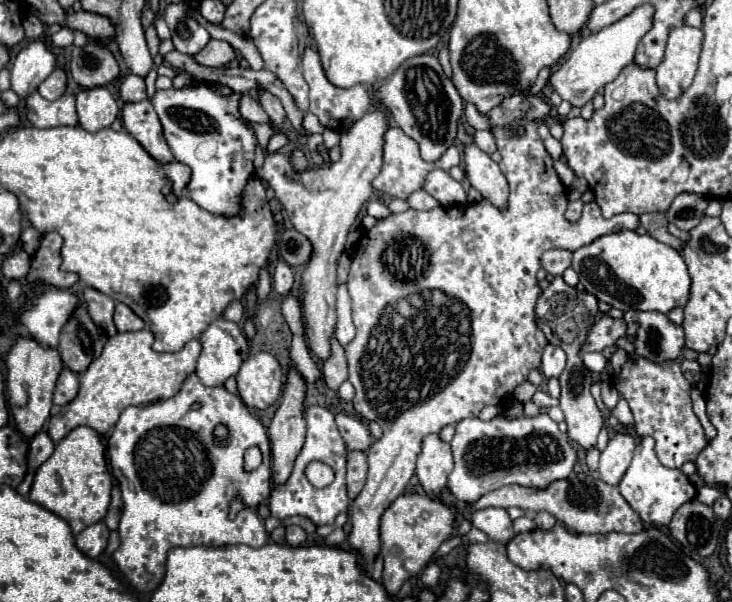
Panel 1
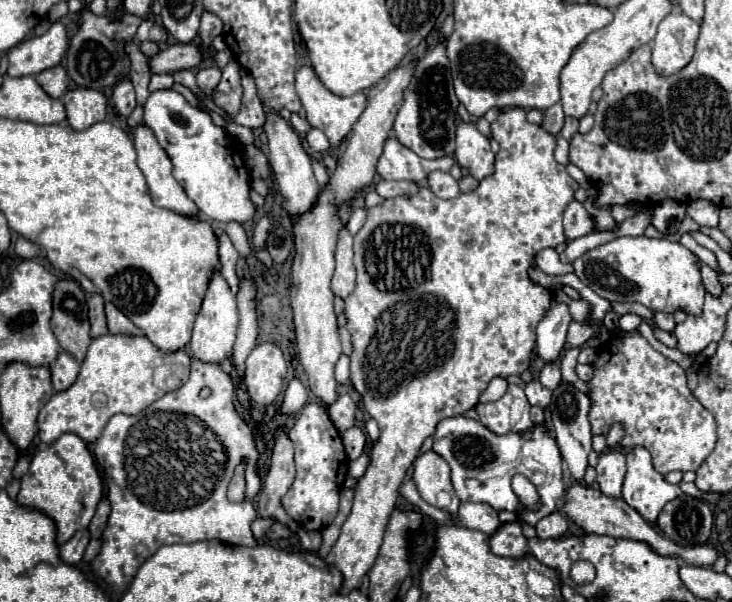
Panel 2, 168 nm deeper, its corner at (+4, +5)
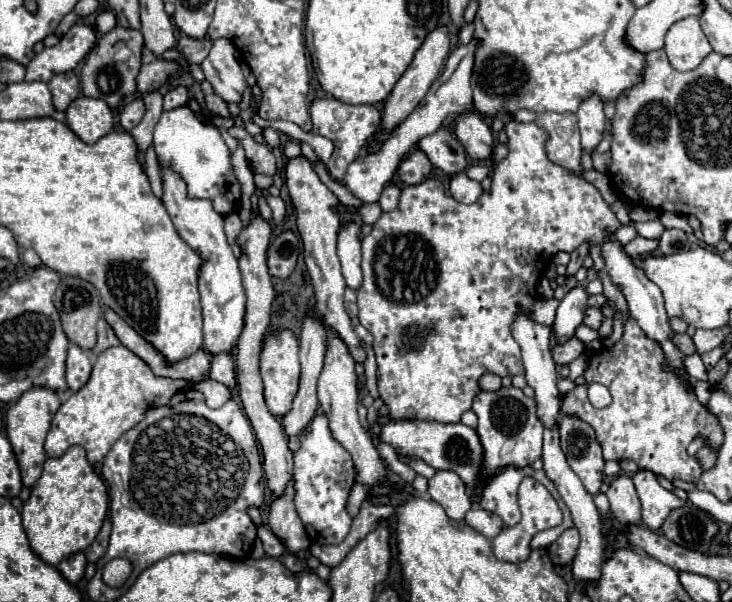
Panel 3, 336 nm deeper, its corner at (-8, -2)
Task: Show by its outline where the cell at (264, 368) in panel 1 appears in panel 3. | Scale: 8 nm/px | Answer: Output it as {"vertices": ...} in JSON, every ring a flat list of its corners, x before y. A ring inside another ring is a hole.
{"vertices":[[274,330,268,332,260,352,260,374,264,380,264,398,268,410,274,416,284,416,292,408,292,400,298,392,300,378,300,362,298,362,298,340,290,330]]}

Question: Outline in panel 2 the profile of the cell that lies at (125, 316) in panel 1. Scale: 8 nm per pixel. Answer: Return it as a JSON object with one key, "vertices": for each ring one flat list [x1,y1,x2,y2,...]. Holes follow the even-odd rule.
{"vertices":[[106,303,106,319,110,333,128,333,128,335,142,335,142,331,114,305]]}

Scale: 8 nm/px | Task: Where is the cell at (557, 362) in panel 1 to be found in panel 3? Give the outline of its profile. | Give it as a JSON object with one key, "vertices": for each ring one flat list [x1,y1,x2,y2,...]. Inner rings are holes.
{"vertices":[[582,286,572,288,562,300,556,310,556,320,554,320,554,336,558,342,566,342,568,338,574,336,574,330,582,324,584,312,586,312,586,300,588,294]]}

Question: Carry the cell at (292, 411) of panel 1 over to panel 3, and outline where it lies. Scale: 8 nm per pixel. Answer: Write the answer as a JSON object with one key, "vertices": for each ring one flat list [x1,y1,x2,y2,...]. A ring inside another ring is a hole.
{"vertices":[[292,482,288,484,288,490,282,498,276,498,272,508,270,508,270,518,268,524,274,532,274,536,280,538,284,548,290,554,296,554,300,550,306,550,310,546,310,540,306,536,304,524,300,522,300,516,296,514,294,508,294,490]]}

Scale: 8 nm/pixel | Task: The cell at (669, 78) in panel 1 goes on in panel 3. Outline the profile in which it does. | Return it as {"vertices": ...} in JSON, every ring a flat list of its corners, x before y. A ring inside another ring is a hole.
{"vertices":[[688,16,672,24,666,34,664,50,676,70,688,72,694,70,712,52,712,46,700,28,700,18]]}

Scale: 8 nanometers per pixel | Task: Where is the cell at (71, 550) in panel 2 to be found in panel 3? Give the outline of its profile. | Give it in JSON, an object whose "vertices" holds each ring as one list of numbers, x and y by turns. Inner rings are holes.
{"vertices":[[72,554,68,558,64,558,64,562,60,562,56,566,56,570,70,582,70,584,78,584,78,580,84,576,84,568,86,568,86,554]]}

